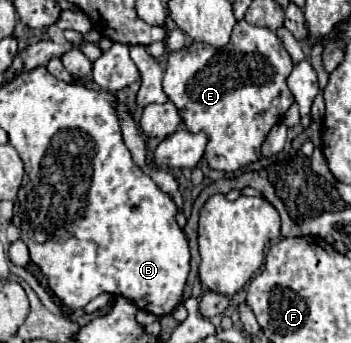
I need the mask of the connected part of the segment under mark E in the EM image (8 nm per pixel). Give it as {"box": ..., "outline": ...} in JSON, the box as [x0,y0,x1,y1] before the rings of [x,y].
{"box":[163,21,295,171],"outline":[[[239,21],[229,45],[223,49],[215,49],[207,43],[191,43],[189,47],[173,51],[167,59],[163,91],[179,109],[183,125],[189,131],[203,131],[209,135],[209,143],[205,149],[205,159],[209,161],[209,167],[217,171],[237,171],[259,159],[259,151],[269,129],[283,119],[285,111],[295,101],[287,87],[287,75],[291,75],[291,67],[291,55],[287,53],[275,31]]]}

